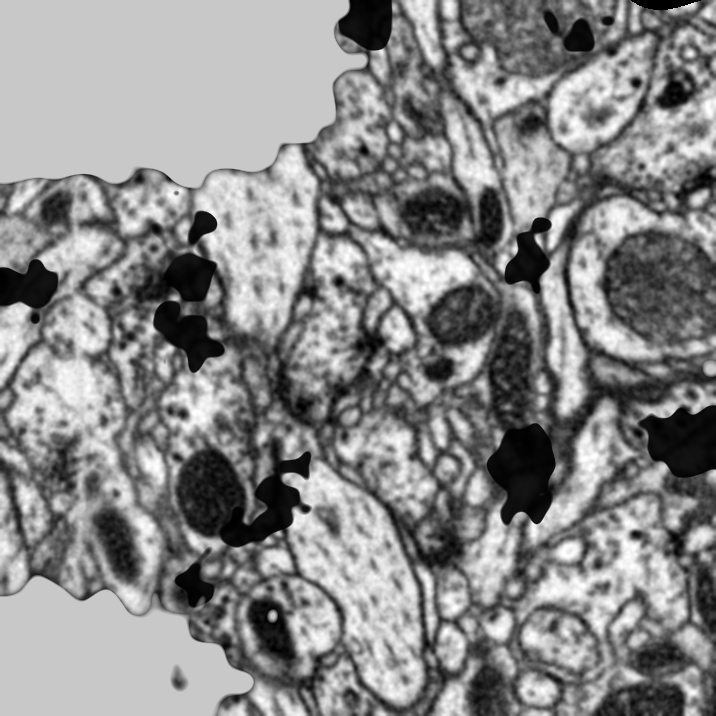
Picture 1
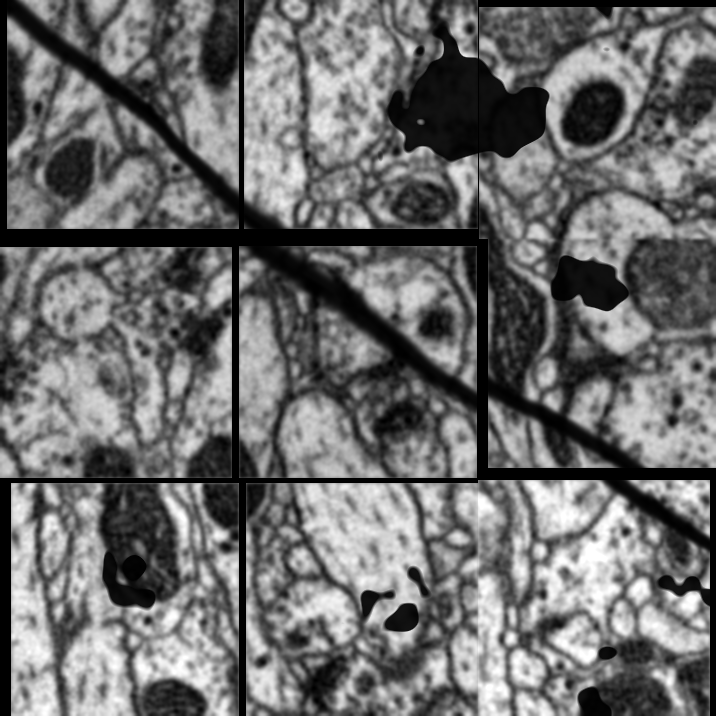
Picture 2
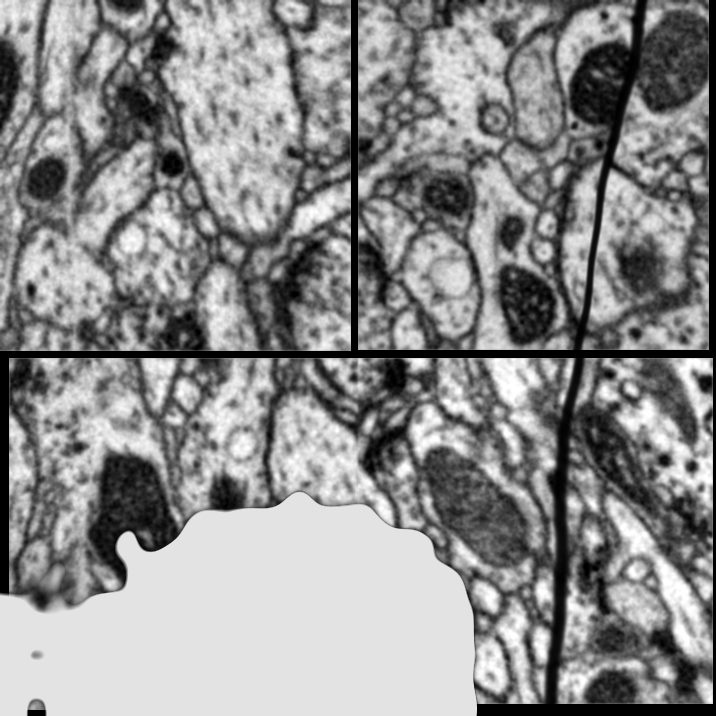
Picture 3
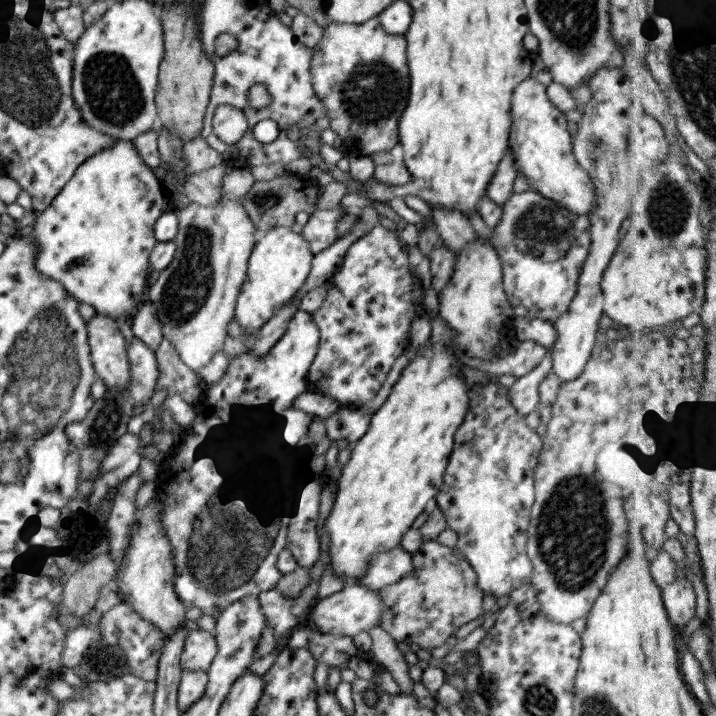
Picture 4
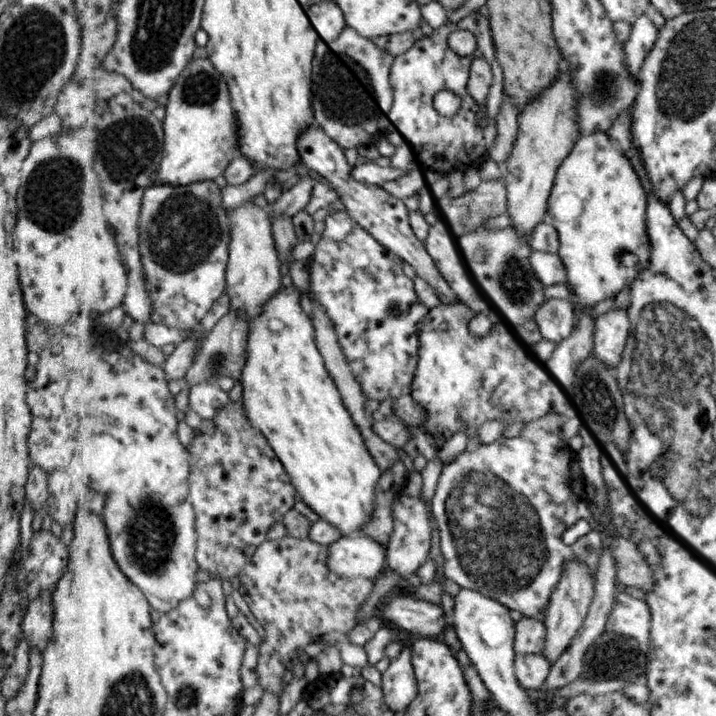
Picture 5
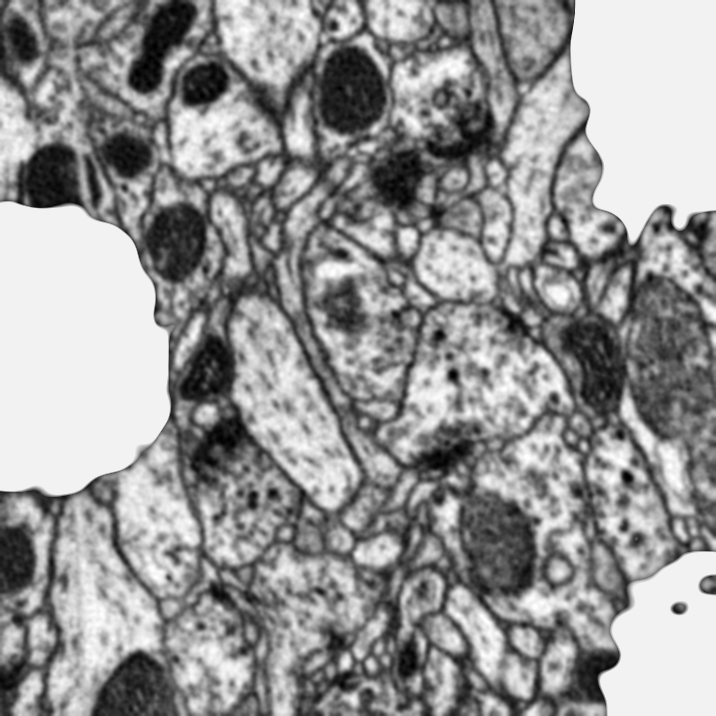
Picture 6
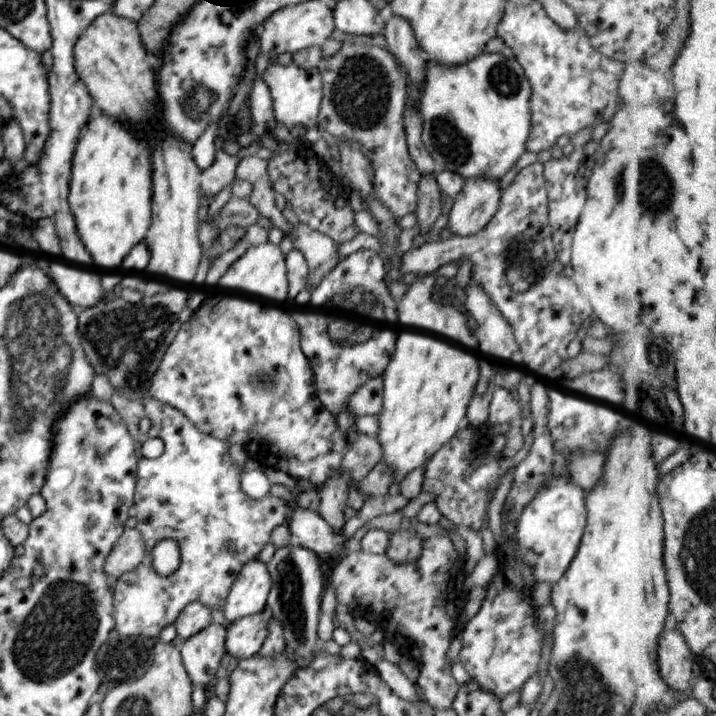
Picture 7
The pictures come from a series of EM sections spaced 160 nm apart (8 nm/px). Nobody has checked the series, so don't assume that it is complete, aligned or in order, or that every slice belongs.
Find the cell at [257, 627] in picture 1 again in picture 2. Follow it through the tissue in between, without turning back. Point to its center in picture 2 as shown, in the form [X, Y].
[315, 616]

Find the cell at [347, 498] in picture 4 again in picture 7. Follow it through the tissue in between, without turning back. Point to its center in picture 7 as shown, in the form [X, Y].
[425, 384]

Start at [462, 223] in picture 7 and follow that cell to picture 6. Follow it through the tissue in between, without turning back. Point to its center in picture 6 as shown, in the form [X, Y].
[225, 211]

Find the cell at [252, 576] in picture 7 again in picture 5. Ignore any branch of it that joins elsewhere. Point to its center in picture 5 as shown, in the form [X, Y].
[485, 630]

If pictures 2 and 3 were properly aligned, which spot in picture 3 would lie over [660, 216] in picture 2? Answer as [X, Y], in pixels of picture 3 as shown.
[639, 194]

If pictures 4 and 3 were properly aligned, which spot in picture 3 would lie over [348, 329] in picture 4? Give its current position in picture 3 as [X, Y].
[363, 334]

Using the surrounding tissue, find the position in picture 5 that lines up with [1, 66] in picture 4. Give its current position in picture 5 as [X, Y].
[710, 69]

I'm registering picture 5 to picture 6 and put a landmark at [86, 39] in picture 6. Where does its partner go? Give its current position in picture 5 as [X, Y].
[103, 36]

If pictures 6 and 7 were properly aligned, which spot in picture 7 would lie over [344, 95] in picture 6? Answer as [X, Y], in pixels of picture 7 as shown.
[371, 98]

